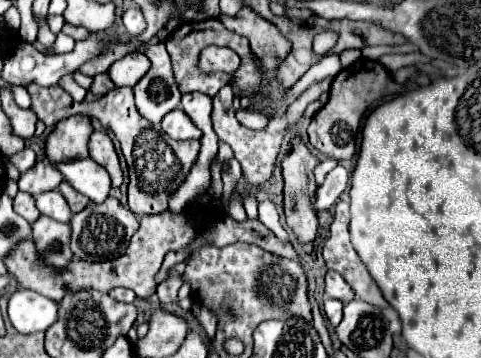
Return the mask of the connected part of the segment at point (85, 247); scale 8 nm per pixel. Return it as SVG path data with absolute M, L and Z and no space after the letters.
M108 197L104 203L88 203L70 221L72 225L72 253L86 261L110 261L124 255L132 235L138 231L134 213L124 207L118 199Z

